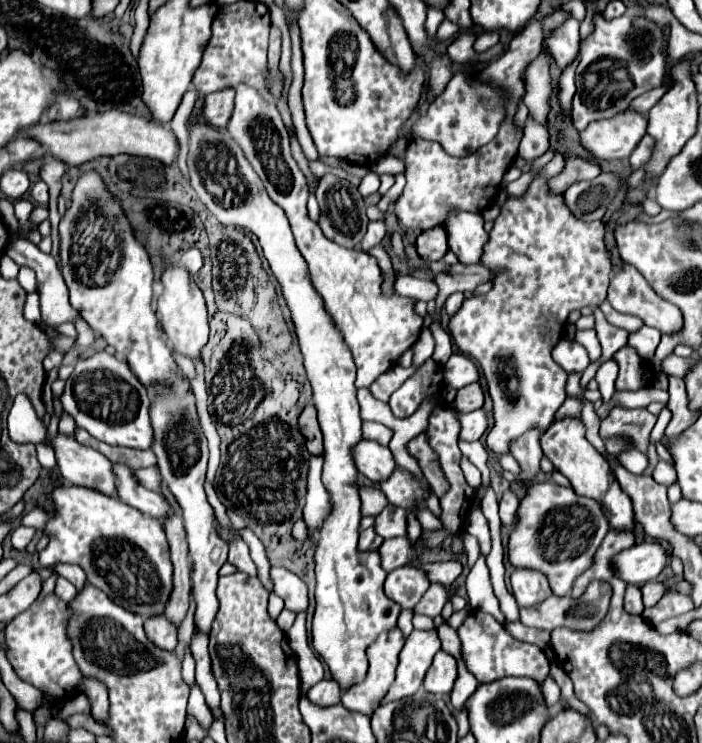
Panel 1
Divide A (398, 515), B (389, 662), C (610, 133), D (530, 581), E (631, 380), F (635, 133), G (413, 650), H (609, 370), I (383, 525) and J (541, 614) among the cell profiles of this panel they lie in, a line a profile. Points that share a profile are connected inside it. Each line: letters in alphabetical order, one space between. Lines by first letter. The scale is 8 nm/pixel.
A I
B
C F
D
E
G
H
J

